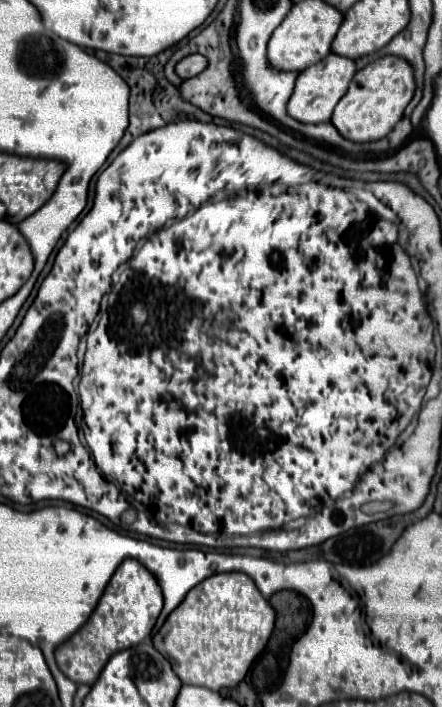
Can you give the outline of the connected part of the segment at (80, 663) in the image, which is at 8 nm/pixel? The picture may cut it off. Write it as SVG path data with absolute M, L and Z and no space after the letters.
M131 558L123 560L123 564L115 570L113 578L109 580L89 620L69 640L57 646L55 660L59 670L69 680L91 686L115 652L131 648L151 634L161 608L163 608L163 594L155 576L141 562Z

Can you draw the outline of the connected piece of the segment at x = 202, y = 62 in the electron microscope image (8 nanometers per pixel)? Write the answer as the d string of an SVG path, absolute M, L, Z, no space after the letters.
M189 54L189 56L185 56L183 60L177 62L175 72L177 72L179 78L185 80L185 78L191 78L191 76L203 72L205 66L207 66L207 58L203 58L201 54Z

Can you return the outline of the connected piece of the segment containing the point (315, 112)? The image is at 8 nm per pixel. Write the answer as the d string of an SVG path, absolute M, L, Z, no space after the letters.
M329 54L315 66L309 66L307 70L299 72L295 90L287 102L287 114L305 124L321 124L329 122L333 108L341 100L341 96L347 92L347 86L355 74L355 62L347 62L347 58L335 58L335 54Z

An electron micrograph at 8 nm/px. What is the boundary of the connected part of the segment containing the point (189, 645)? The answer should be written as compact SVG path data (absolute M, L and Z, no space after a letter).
M225 572L213 574L191 588L151 642L161 654L167 654L173 672L183 684L221 690L237 686L245 678L253 660L265 648L273 624L275 612L255 582L243 572Z

